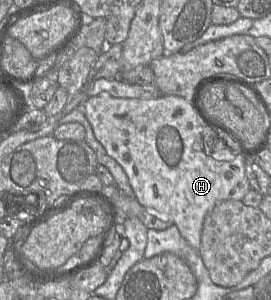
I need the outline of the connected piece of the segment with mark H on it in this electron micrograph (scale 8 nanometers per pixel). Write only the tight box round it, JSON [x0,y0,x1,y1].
[83,93,251,250]

